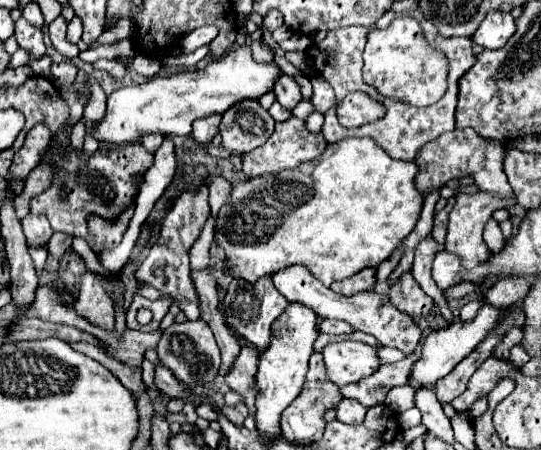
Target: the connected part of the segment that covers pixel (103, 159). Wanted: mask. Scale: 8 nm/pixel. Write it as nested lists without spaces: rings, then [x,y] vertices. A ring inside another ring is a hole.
[[[134,143],[134,145],[122,147],[122,149],[100,147],[90,157],[86,157],[84,153],[76,155],[76,153],[72,153],[72,149],[68,149],[62,155],[54,155],[54,161],[58,165],[58,171],[52,181],[52,187],[48,191],[44,191],[42,195],[36,195],[30,201],[30,213],[48,215],[54,232],[80,235],[94,249],[94,243],[90,241],[90,235],[86,231],[86,215],[96,213],[106,219],[116,219],[130,205],[134,193],[138,193],[138,189],[134,189],[132,177],[144,175],[148,171],[148,167],[152,165],[154,155],[148,153],[144,149],[144,145]],[[76,175],[78,175],[78,181],[76,181]],[[62,185],[66,185],[66,191],[68,191],[66,203],[60,203],[60,199],[58,199]]]

